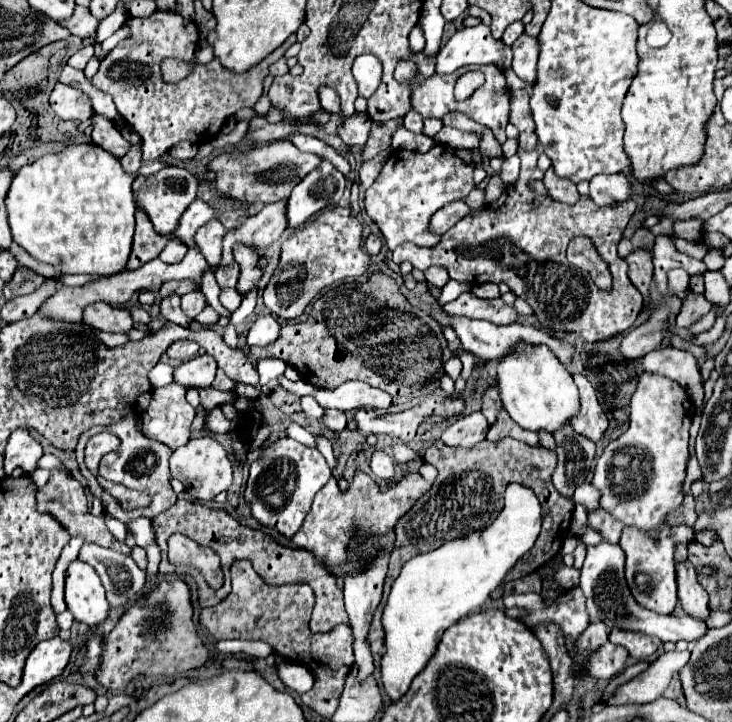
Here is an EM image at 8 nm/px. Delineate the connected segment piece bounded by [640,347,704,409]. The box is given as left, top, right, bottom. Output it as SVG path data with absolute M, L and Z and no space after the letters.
M666 347L666 349L654 349L646 353L640 359L644 371L664 375L668 379L674 379L680 383L686 393L690 395L696 409L702 409L704 405L704 393L702 393L702 377L698 369L698 359L690 351Z

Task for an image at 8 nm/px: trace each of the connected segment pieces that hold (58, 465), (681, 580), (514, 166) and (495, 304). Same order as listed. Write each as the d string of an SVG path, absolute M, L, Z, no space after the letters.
M46 453L38 459L38 469L66 469L69 471L63 463L54 455L51 455L50 453Z
M682 563L676 567L678 575L678 599L682 609L700 621L708 621L710 607L708 607L708 595L698 583L698 573L690 563Z
M518 155L508 157L508 159L504 161L502 173L500 173L504 185L514 185L516 179L518 179L518 171L520 171L520 159L518 159Z
M464 291L458 299L444 303L442 309L448 315L458 315L458 317L468 317L468 319L486 319L496 325L510 325L518 317L514 307L508 307L500 297L480 299L472 291Z

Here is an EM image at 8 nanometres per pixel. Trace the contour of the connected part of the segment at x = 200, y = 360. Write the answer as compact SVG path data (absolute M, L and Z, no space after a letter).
M198 355L190 361L184 361L174 369L174 381L188 387L210 387L216 375L216 359L210 355Z

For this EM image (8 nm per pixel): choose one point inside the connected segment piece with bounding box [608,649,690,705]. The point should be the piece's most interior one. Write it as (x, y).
(650, 684)

